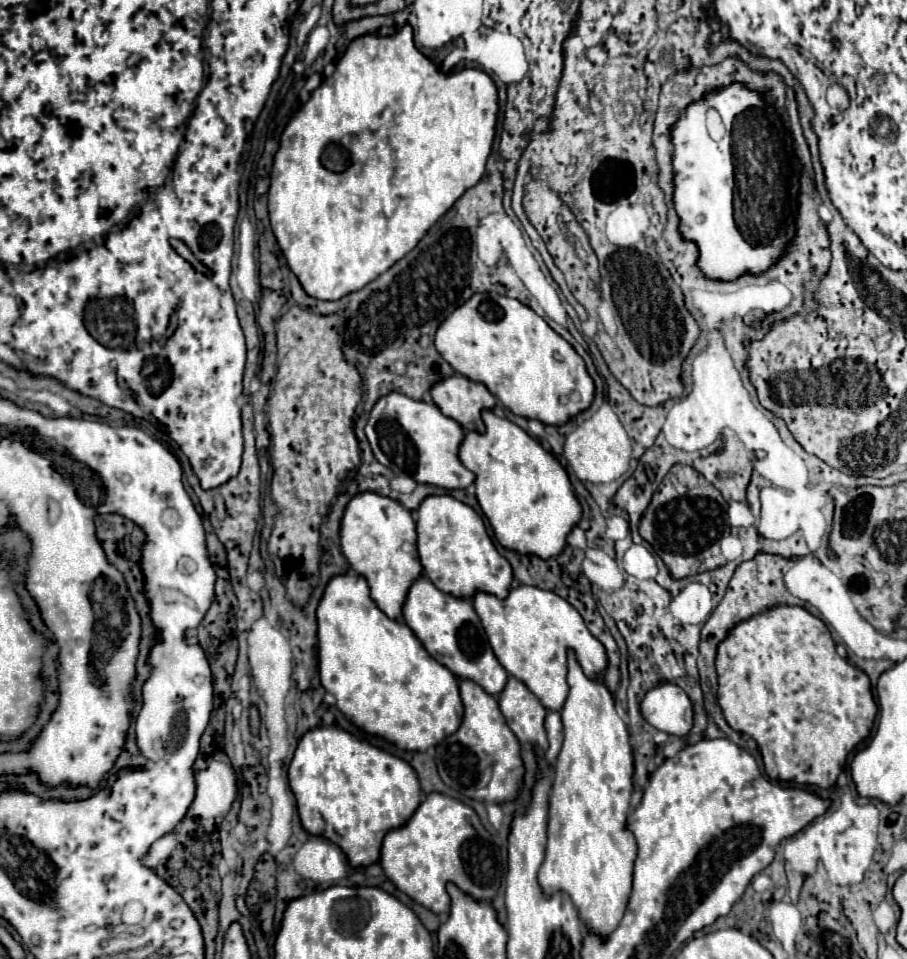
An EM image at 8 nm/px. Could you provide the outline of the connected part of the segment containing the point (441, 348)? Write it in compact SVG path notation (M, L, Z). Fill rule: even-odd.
M475 293L437 327L435 347L457 373L469 377L471 381L483 383L509 411L525 419L539 419L545 425L563 425L577 413L585 411L593 401L595 387L587 375L583 359L547 325L543 317L517 299Z

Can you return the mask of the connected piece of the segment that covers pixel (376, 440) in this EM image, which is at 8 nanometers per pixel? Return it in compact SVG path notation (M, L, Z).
M391 391L371 409L365 435L375 459L395 475L407 475L417 483L429 483L443 489L465 489L475 479L457 457L459 443L463 441L461 425L445 417L437 405Z

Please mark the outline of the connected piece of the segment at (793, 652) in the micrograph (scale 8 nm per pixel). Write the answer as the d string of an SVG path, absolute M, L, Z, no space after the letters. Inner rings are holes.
M779 605L739 623L717 649L717 675L719 707L729 727L757 741L765 773L773 781L833 787L847 755L869 737L877 715L869 677L841 659L825 623L797 605Z

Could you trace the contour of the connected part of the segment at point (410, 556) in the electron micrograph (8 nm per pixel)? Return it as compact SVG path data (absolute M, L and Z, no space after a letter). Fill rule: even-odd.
M361 491L345 507L339 539L351 569L367 579L371 599L387 617L399 619L411 583L423 573L411 511L407 511L395 499L375 495L375 491Z

